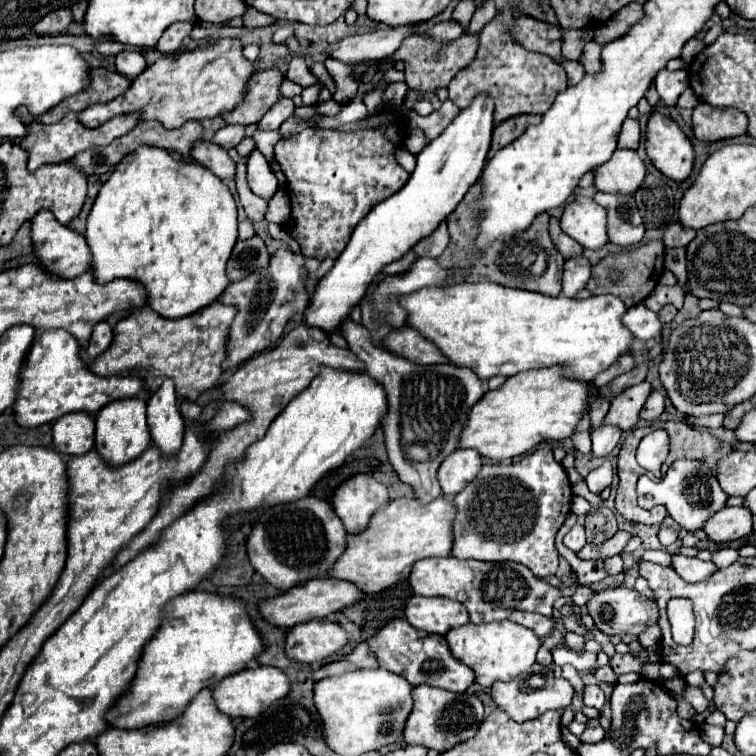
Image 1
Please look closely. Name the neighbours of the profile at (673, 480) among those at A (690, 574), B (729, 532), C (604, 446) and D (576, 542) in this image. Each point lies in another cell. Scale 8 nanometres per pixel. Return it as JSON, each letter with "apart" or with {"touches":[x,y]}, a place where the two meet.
{"A":"apart","B":{"touches":[712,515]},"C":"apart","D":"apart"}

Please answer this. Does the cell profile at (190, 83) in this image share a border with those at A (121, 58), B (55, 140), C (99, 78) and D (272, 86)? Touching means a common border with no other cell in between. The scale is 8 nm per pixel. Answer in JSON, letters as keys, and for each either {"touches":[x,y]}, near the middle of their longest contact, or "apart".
{"A":{"touches":[140,73]},"B":{"touches":[88,125]},"C":{"touches":[114,98]},"D":{"touches":[245,96]}}

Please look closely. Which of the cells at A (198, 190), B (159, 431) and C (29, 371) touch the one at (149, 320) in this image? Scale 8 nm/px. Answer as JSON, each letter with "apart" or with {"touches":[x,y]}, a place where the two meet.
{"A":{"touches":[181,316]},"B":{"touches":[174,384]},"C":{"touches":[116,375]}}

